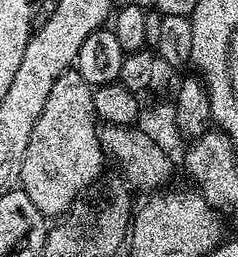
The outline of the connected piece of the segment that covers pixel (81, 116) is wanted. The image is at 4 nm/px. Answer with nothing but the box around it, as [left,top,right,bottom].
[19,69,105,217]

